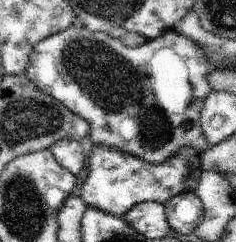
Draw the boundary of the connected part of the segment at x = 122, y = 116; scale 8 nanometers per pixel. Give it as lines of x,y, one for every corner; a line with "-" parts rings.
77,23
40,41
31,52
24,74
43,93
57,99
89,123
93,147
107,145
141,157
151,165
163,165
183,147
204,152
212,146
207,143
199,123
205,98
213,90
207,81
211,71
217,71
217,67
207,61
205,49
175,29
169,29
157,39
147,40
133,49
105,32
92,32

